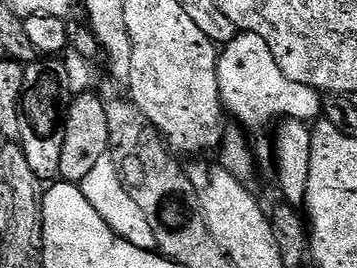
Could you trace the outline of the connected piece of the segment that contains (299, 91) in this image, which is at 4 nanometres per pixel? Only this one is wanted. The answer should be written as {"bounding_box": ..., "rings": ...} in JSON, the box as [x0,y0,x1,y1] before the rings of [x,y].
{"bounding_box":[216,32,321,127],"rings":[[[247,32],[237,33],[236,38],[230,40],[228,45],[219,51],[216,75],[223,109],[225,111],[236,109],[240,113],[241,120],[249,122],[252,126],[271,127],[277,120],[286,118],[316,120],[321,117],[321,91],[290,80],[290,76],[286,76],[286,72],[278,68],[262,36]]]}

